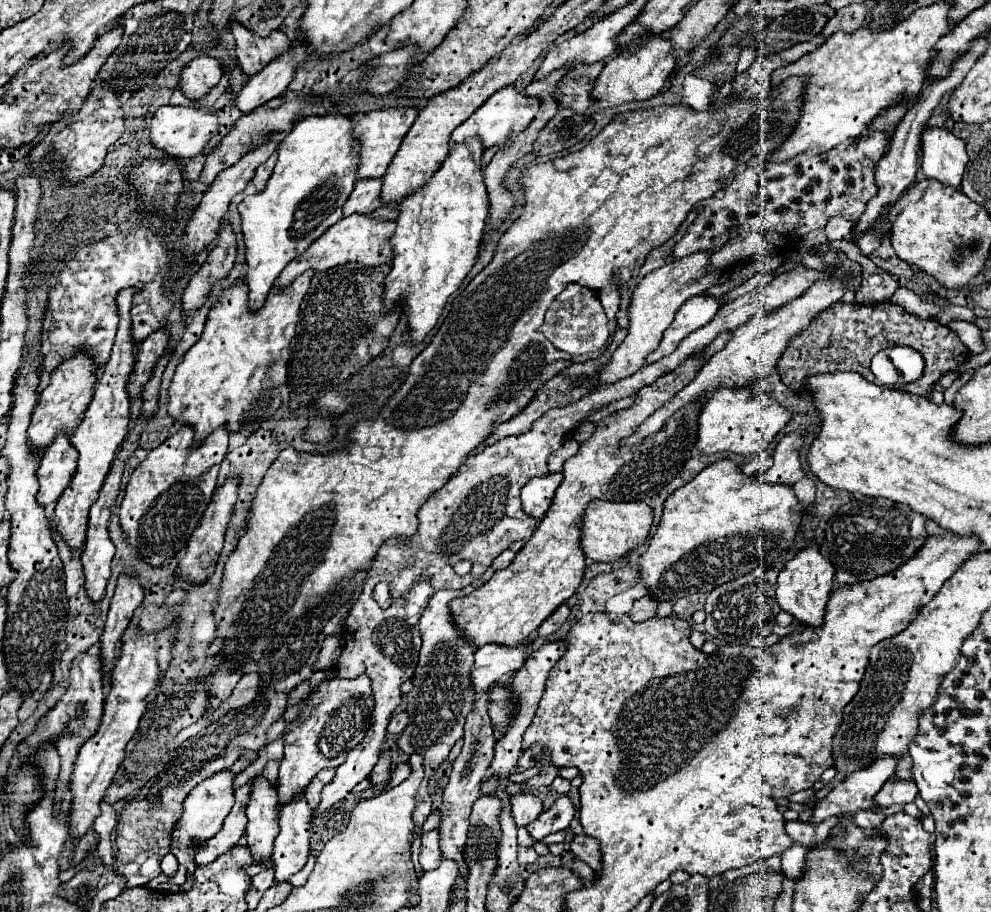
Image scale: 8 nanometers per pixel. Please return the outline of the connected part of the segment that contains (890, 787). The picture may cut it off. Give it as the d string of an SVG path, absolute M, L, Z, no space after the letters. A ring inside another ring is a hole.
M890 777L884 787L878 791L878 795L874 797L878 807L888 807L888 805L906 805L912 803L918 795L918 787L914 783L914 779L898 779L898 777Z

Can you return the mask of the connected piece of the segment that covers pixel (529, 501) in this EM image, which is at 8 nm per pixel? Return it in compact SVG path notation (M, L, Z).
M550 473L548 477L532 479L522 489L522 509L526 509L526 515L540 521L546 515L560 483L562 483L562 473Z

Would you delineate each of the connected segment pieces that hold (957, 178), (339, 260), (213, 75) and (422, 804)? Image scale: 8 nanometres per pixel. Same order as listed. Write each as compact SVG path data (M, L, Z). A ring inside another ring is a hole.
M926 127L920 141L924 175L958 189L968 163L966 143L944 127Z
M350 215L350 217L344 217L334 227L330 227L320 239L316 239L306 249L304 255L300 255L290 265L286 265L286 269L276 279L276 287L278 289L288 287L298 275L302 275L308 269L328 271L328 269L332 269L336 265L342 265L342 263L360 263L366 269L370 269L370 267L378 267L382 263L390 263L392 253L394 253L392 245L390 245L390 237L394 235L394 227L396 225L390 223L390 221L374 221L368 215Z
M200 55L188 67L182 69L182 75L180 75L180 91L188 99L198 101L204 95L208 95L208 91L212 87L218 85L218 81L220 81L222 75L224 75L224 71L222 71L222 65L220 65L218 59Z
M416 797L418 799L418 807L414 809L414 823L416 823L416 829L414 829L414 835L418 837L422 833L422 825L426 821L426 817L430 815L432 811L432 799L430 797Z

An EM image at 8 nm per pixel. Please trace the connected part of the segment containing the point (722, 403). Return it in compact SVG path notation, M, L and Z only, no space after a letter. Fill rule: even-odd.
M722 387L722 391L714 391L698 417L698 449L702 453L738 453L752 455L766 449L776 433L784 429L790 421L792 409L780 405L772 397L752 395L750 387Z

